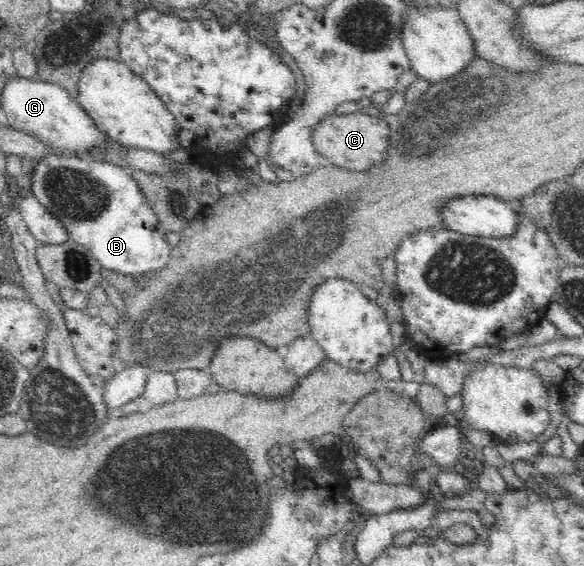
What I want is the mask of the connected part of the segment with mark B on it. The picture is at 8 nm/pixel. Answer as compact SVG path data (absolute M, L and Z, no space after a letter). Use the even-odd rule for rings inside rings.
M49 154L37 163L30 173L26 189L40 200L40 203L56 217L68 232L68 239L84 245L108 271L124 275L148 274L168 265L171 245L166 231L161 227L138 182L130 171L112 163L88 162L75 156Z

